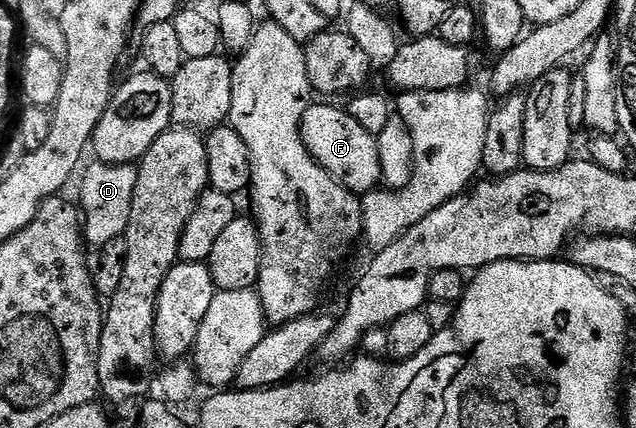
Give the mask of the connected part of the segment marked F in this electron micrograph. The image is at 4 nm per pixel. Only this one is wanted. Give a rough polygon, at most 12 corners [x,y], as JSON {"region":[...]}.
{"region":[[309,105],[304,143],[357,196],[383,179],[377,135],[347,109]]}

